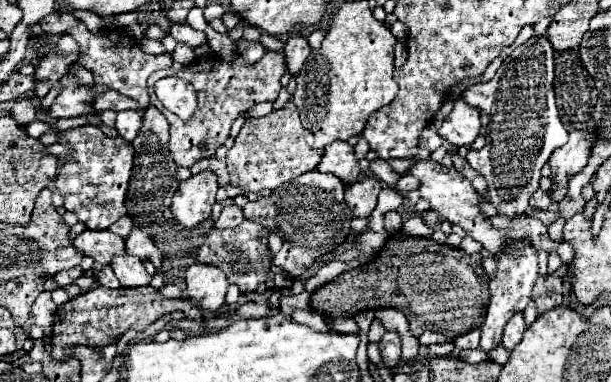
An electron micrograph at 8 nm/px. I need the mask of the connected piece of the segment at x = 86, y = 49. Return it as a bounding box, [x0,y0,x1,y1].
[69,23,171,109]

